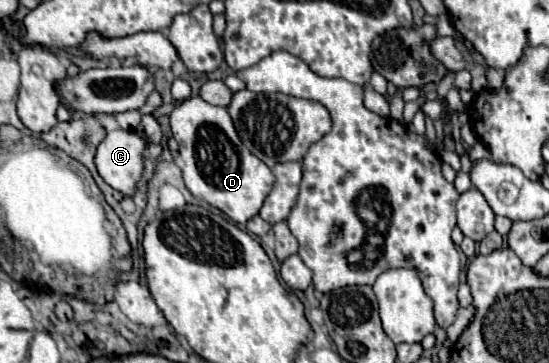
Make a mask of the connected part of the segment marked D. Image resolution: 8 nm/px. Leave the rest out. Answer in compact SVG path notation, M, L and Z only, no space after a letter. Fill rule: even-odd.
M202 97L186 99L186 101L178 103L174 107L174 111L170 113L170 129L174 133L174 139L180 145L180 161L182 161L184 183L186 183L188 191L194 197L204 199L212 207L220 209L222 213L226 213L238 225L246 225L252 217L256 217L260 213L260 209L264 205L264 199L268 197L268 193L274 187L274 175L262 161L258 161L258 157L254 157L242 145L242 141L238 139L238 133L236 133L236 129L232 125L232 119L230 119L226 109L214 107L214 105L206 103Z

